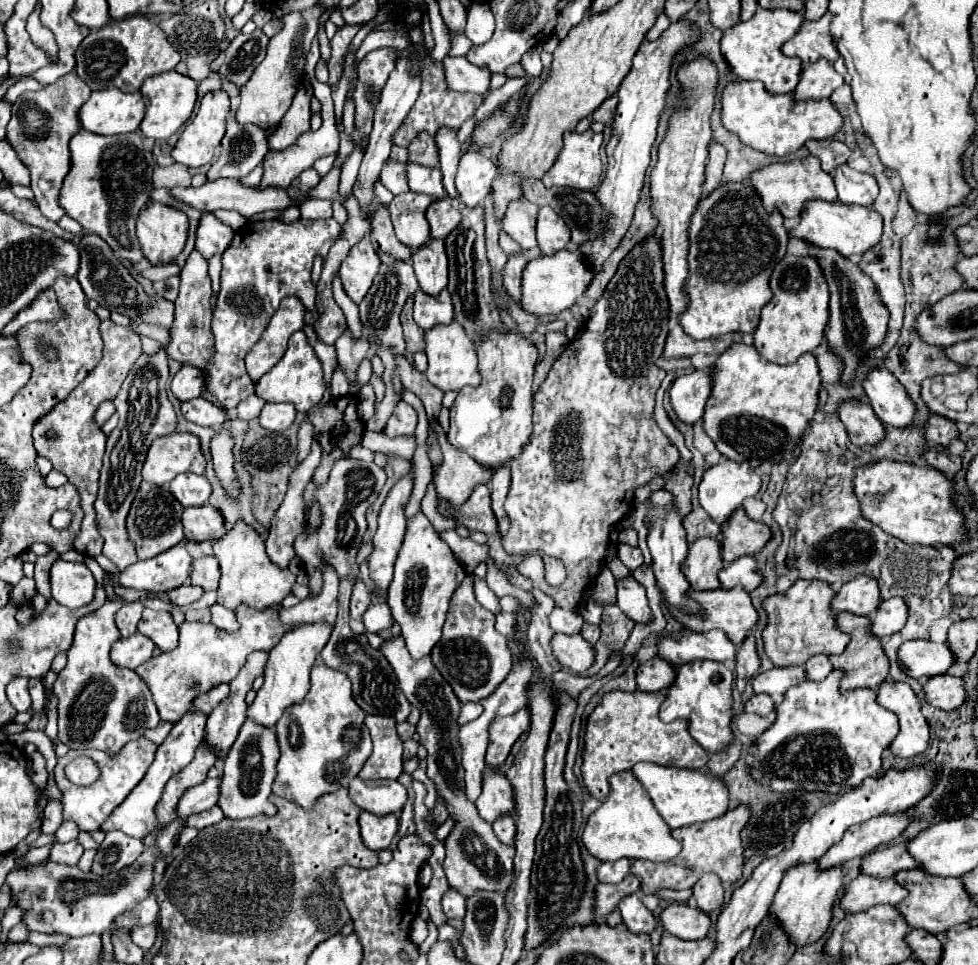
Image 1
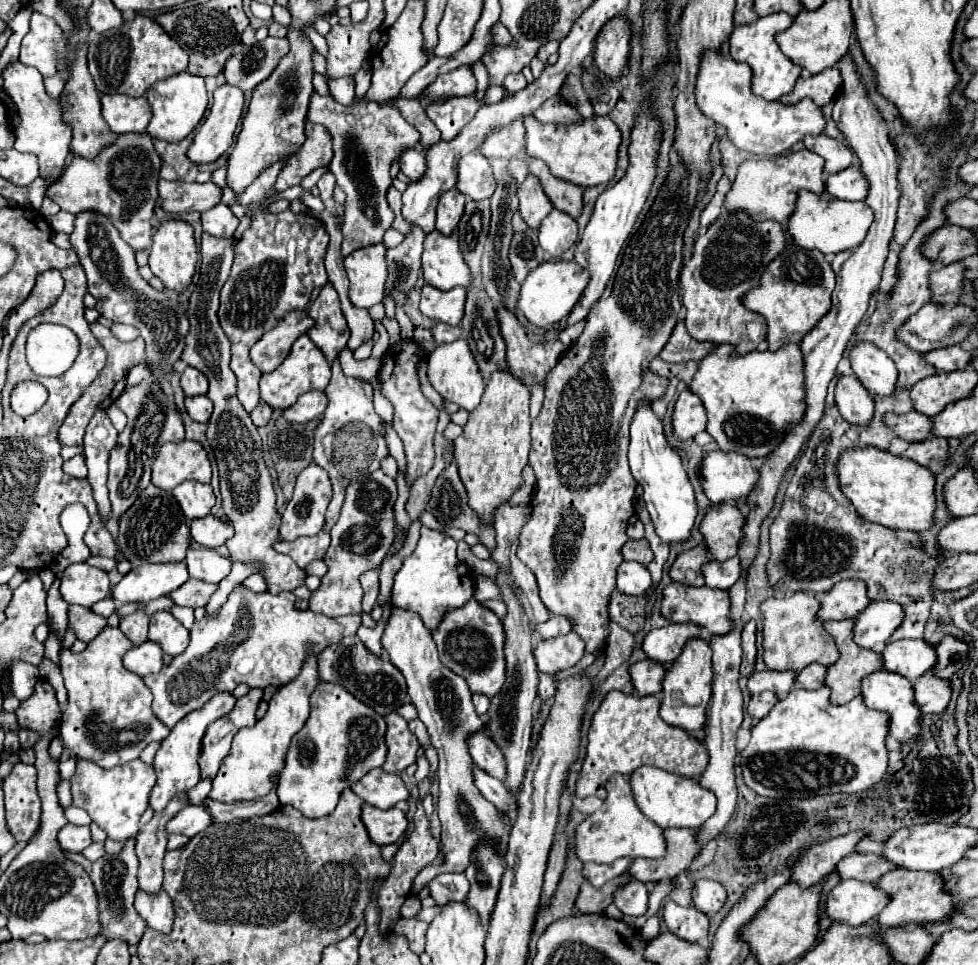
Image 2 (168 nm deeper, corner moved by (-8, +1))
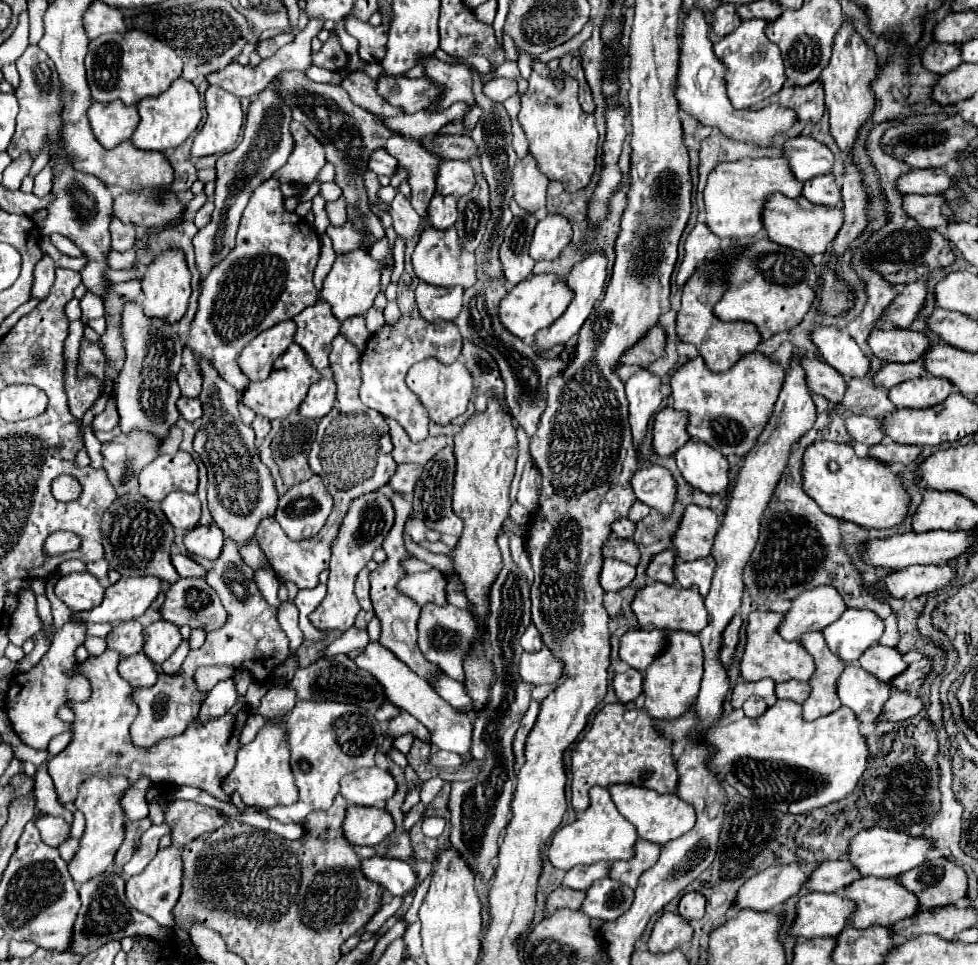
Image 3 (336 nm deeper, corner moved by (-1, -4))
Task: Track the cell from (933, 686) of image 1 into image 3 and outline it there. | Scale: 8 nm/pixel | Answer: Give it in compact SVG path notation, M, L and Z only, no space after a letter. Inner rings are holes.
M895 691L883 707L883 721L905 721L923 709L919 697Z

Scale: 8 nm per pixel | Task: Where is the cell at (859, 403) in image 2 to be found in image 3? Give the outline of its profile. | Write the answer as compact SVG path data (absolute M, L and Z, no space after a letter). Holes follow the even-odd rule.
M799 357L799 363L805 371L805 381L813 393L823 395L833 405L841 403L843 393L845 393L843 375L839 375L831 365L827 365L825 361L819 361L819 359Z

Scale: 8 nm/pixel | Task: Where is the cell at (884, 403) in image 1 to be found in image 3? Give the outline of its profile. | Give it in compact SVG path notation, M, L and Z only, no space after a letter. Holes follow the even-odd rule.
M815 327L811 341L819 349L821 357L843 377L849 379L869 375L869 359L861 353L847 331L837 327Z

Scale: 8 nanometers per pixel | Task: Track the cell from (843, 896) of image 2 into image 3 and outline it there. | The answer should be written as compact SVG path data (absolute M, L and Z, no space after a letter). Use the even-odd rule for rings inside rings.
M807 893L795 905L795 923L789 933L797 939L837 937L847 927L847 917L855 911L855 903L845 901L837 893Z

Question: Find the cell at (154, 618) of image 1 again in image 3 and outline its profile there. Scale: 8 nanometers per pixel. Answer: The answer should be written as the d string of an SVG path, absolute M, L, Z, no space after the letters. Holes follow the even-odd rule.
M155 621L145 629L145 655L155 663L161 665L167 661L173 651L181 645L181 633L179 627L171 625L169 621Z

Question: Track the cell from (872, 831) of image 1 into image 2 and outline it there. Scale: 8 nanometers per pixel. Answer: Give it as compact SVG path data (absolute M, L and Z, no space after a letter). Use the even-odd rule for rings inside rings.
M856 830L810 846L802 854L802 858L794 864L792 880L796 880L802 888L814 886L822 878L830 876L842 858L854 854L862 838L864 838L864 830Z

